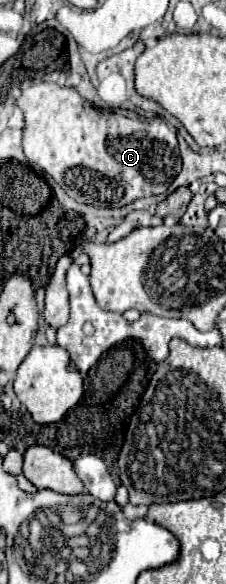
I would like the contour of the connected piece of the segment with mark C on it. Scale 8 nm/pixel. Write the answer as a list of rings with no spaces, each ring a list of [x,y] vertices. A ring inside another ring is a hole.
[[[52,81],[34,83],[22,89],[16,105],[24,111],[24,153],[28,161],[40,165],[72,199],[94,207],[124,207],[140,197],[166,193],[182,169],[176,131],[162,119],[144,119],[126,111],[98,109],[78,95],[76,89],[60,87]]]

